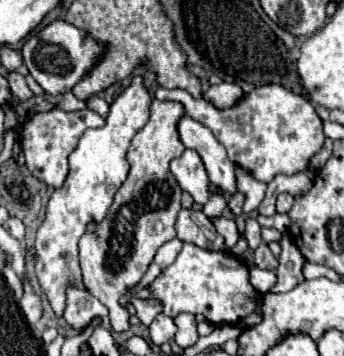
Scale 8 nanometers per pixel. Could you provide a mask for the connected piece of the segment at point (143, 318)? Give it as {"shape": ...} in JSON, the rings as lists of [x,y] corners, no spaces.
{"shape":[[[132,297],[130,302],[136,309],[136,316],[145,326],[149,326],[154,317],[164,309],[162,301],[158,301],[158,299],[141,300]]]}

